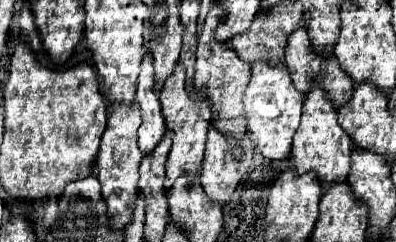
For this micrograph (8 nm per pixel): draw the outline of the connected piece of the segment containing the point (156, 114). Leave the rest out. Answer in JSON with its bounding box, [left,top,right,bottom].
[136,53,166,155]

